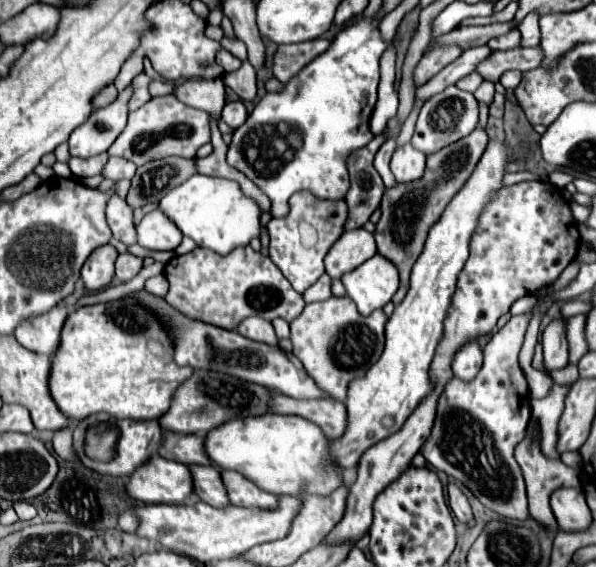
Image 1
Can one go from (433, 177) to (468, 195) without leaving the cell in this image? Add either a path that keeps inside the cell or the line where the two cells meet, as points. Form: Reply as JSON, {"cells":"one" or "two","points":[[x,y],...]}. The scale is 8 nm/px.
{"cells":"two","points":[[418,259],[420,253],[424,250],[430,229],[439,221],[443,210],[446,210],[454,195],[470,179],[475,166],[480,162],[491,140]]}

